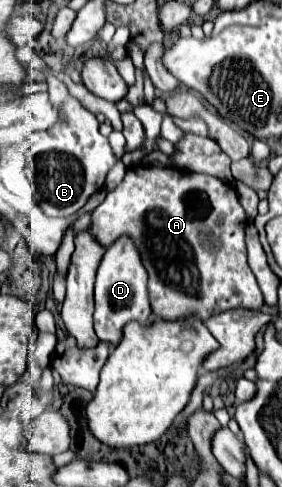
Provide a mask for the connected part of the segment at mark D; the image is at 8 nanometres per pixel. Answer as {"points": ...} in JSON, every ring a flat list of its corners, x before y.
{"points":[[129,236,117,238,105,252,95,280,95,312,93,312,93,324,95,334,99,340,107,340,113,346,121,340,121,330,127,322,147,322,151,316,151,302,149,302,149,290,147,290,147,270,141,262,141,254,135,246,135,242]]}

